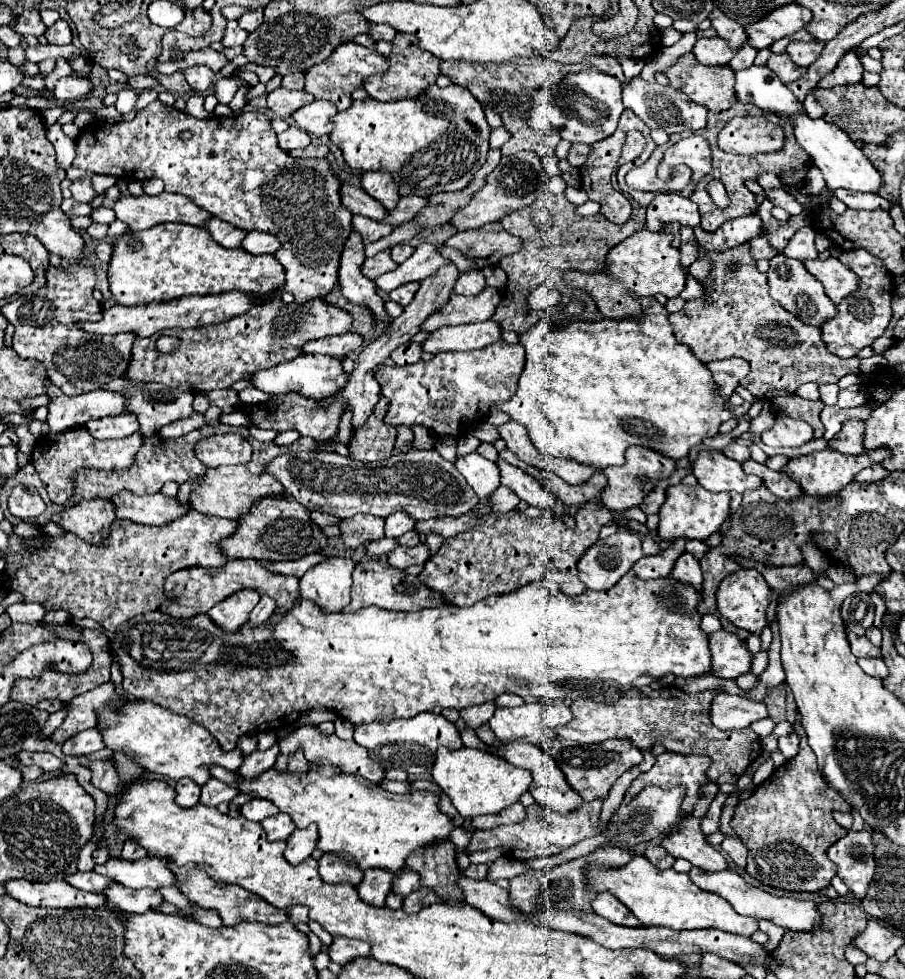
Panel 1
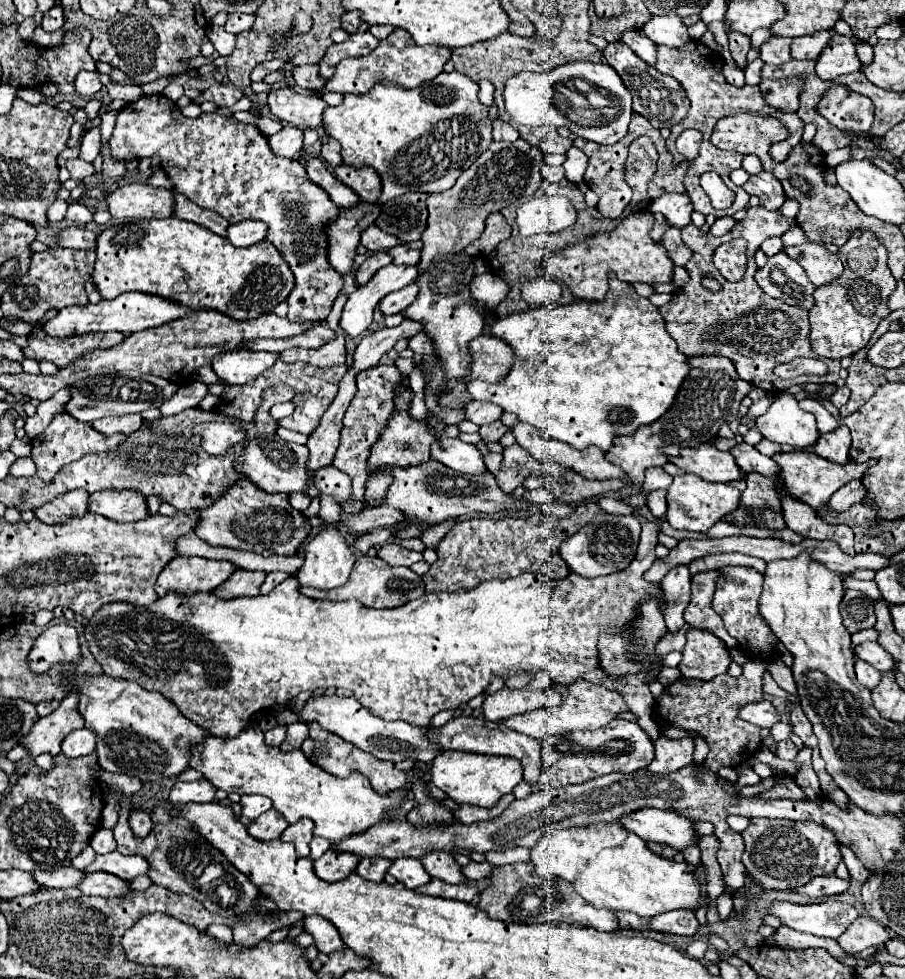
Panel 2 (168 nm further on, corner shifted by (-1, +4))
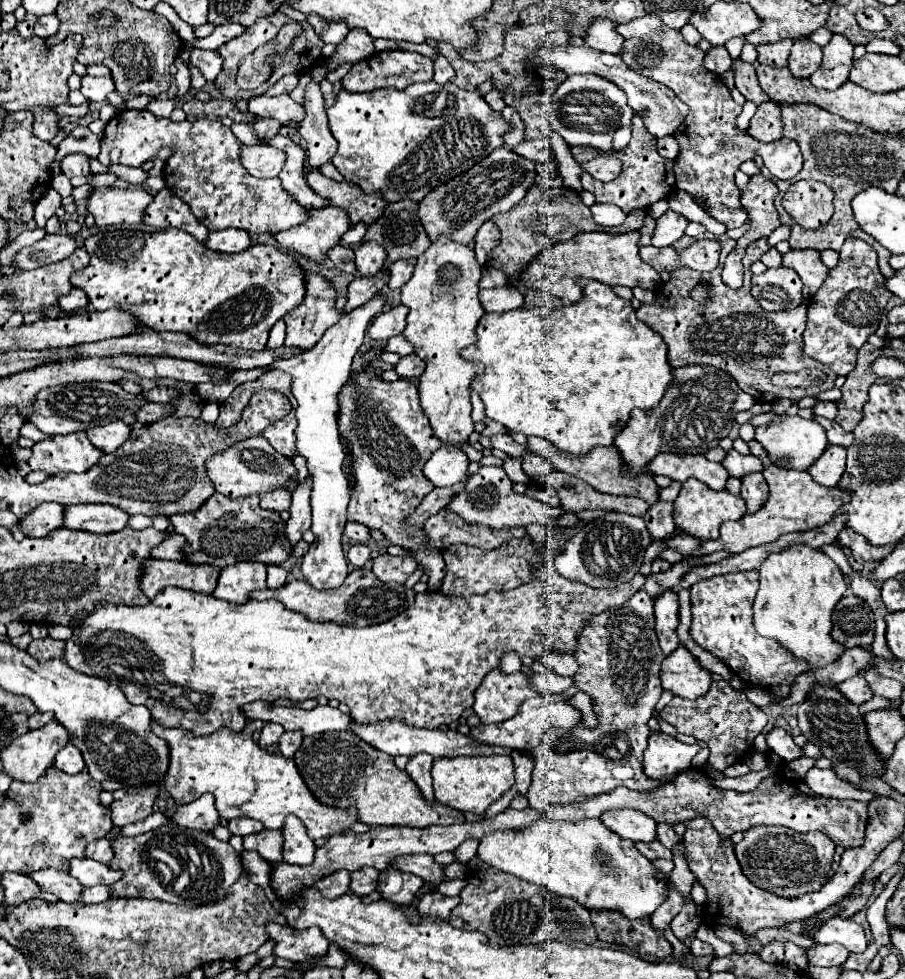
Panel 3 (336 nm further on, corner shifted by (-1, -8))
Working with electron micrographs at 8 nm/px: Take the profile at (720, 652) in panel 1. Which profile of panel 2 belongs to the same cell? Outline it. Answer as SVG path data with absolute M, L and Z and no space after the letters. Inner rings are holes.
M700 629L686 631L682 661L678 663L678 671L682 677L710 681L712 677L726 673L728 665L730 653L718 637Z

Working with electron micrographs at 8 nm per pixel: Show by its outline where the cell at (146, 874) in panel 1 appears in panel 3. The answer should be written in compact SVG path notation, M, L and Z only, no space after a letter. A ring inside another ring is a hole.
M74 859L70 863L70 873L84 885L114 885L118 879L122 879L120 871L114 871L112 867L98 863L94 859Z

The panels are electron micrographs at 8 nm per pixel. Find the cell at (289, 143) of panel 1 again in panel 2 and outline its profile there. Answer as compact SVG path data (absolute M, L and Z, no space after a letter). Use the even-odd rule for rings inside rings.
M286 125L280 133L268 137L268 145L278 157L298 159L298 153L302 149L302 131L292 125Z

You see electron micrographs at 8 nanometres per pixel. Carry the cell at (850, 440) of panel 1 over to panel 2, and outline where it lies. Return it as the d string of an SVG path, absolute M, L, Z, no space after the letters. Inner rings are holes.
M844 425L838 427L836 431L820 435L818 443L814 445L816 455L840 465L848 463L848 449L850 449L850 431Z

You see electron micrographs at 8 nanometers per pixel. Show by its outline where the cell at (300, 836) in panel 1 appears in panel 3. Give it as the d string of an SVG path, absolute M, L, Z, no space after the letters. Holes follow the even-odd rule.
M288 817L282 829L284 835L284 861L294 865L310 865L314 861L316 845L308 837L304 823L298 817Z

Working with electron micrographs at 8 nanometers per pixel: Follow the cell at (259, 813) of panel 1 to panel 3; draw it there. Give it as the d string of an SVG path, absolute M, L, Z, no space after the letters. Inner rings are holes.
M238 817L238 819L230 819L228 823L228 829L234 833L234 835L240 835L240 837L246 837L250 833L260 833L264 831L264 825L252 817Z

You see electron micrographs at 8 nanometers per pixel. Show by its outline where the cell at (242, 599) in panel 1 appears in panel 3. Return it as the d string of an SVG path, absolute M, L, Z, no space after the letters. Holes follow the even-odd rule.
M236 563L220 571L218 587L212 595L242 605L250 599L250 593L258 589L266 589L266 567L262 563Z

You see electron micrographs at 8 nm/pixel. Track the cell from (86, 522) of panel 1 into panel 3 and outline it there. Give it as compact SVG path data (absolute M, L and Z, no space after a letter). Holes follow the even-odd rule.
M44 503L32 511L32 515L26 515L20 519L20 527L30 537L44 537L50 531L56 531L64 523L64 511L66 507L60 507L60 503Z

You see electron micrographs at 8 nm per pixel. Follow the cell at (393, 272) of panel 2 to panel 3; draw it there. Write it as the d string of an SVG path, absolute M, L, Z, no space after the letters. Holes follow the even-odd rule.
M378 293L376 297L370 299L370 303L364 303L356 307L354 311L350 311L348 315L340 317L340 321L332 329L328 329L324 337L304 355L280 359L272 363L274 369L286 371L294 379L292 395L298 401L296 447L298 447L298 453L308 461L308 471L312 475L312 531L316 535L308 553L302 557L300 569L302 569L304 579L318 591L336 589L348 577L348 561L342 549L342 531L348 521L346 507L350 501L350 489L342 473L344 449L340 447L340 433L338 433L338 423L336 423L336 413L338 413L336 395L340 393L342 385L350 377L352 357L360 349L364 335L370 327L370 321L378 313L382 313L388 301L390 299L384 293Z

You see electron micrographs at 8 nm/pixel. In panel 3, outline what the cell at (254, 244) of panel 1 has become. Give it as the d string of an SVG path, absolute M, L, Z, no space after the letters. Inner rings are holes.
M224 229L224 231L212 231L208 235L206 247L218 253L242 253L250 247L250 233L244 229Z

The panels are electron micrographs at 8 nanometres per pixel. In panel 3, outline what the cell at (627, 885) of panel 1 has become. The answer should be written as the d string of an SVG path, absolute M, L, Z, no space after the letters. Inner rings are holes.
M540 819L534 823L534 827L528 827L520 833L490 833L484 839L480 839L478 857L500 871L512 873L528 883L540 885L560 897L572 897L586 909L620 911L630 921L650 917L656 911L656 907L660 907L668 897L668 881L658 877L660 871L644 855L640 855L632 841L612 835L612 831L608 831L608 827L604 827L600 819L584 819L578 823Z

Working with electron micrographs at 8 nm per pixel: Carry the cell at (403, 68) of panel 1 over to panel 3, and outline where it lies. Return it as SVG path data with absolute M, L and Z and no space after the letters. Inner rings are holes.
M382 51L382 53L374 53L372 57L360 63L354 63L346 73L346 77L342 79L342 87L350 93L366 93L382 87L406 89L412 83L432 81L432 77L434 77L434 61L430 57L414 51Z

